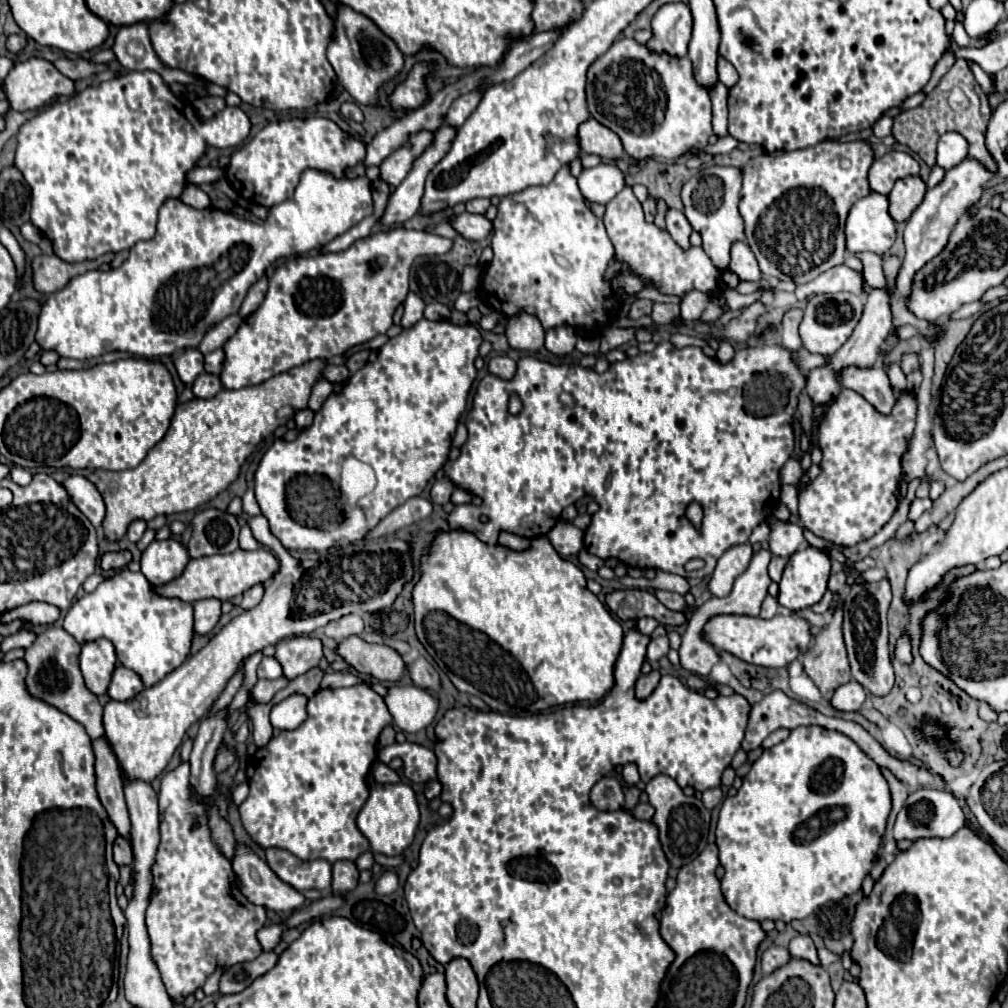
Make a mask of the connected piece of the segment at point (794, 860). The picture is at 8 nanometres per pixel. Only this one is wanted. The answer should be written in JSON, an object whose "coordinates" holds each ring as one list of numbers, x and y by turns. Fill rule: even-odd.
{"coordinates":[[801,726,801,728,791,730,787,740,775,744,769,750,763,750,761,758,751,766,751,772,743,778,743,786,739,788,739,792,733,798,727,798,721,806,719,824,717,824,717,846,719,846,719,862,725,868,725,876,721,884,723,884,723,894,725,894,727,904,737,914,757,920,757,922,763,922,763,920,791,922,791,920,807,918,809,914,813,914,819,906,827,902,841,900,843,896,855,894,861,888,861,882,869,874,871,864,879,852,879,842,885,832,889,812,891,812,891,794,889,794,887,780,883,778,877,764,873,764,873,760,869,760,869,756,865,756,865,752,861,752,861,748,853,744,853,740,849,740,841,732,833,732,833,730,825,730,817,726,809,726,809,728]]}

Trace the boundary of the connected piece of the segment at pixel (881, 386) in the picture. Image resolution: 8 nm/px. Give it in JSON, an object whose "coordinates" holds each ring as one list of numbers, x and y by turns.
{"coordinates":[[847,366,837,372,837,382,843,388,851,388,859,392,879,412,891,412,895,396,883,366,869,366,869,368]]}

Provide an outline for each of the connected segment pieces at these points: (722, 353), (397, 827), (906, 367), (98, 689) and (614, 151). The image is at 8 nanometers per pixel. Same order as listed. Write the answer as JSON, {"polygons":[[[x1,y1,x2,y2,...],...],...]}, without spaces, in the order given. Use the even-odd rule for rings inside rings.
{"polygons":[[[727,340,719,341,719,348,716,351,716,359,721,363,730,361,735,355,735,350]],[[375,784,369,792,365,806,357,816,357,828,369,840,371,850,385,856,403,854,417,832,419,824,419,806,415,800,415,792,407,784]],[[903,354,903,358,901,358,901,370,903,370,905,374,909,374,909,372,913,372,913,370,917,370,917,368,921,368,919,356,917,356,917,354]],[[99,638,99,640,83,644,83,648,81,648,81,672,85,678,85,686,93,694,101,696,107,692,115,664,117,664,115,648,109,640]],[[589,116,579,126,579,144,587,154,599,154,603,160,617,160,623,156,623,144,615,132]]]}

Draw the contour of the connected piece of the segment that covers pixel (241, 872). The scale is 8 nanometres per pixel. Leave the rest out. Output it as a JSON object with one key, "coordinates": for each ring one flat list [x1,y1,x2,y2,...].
{"coordinates":[[237,846,237,856,231,864,237,876,237,886,249,902,273,912,295,912,303,906,305,896,293,886,285,884,249,848]]}

